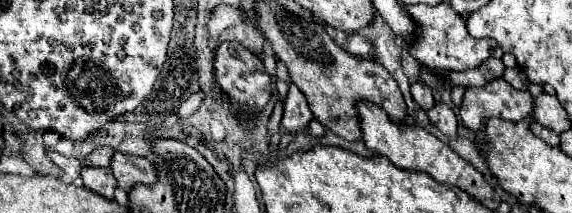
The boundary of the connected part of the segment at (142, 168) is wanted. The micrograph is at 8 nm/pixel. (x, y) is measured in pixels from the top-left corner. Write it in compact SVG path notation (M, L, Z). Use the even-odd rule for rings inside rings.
M115 152L111 156L111 170L119 182L119 188L123 188L123 190L129 190L137 182L141 182L141 184L153 182L153 166L141 156Z

